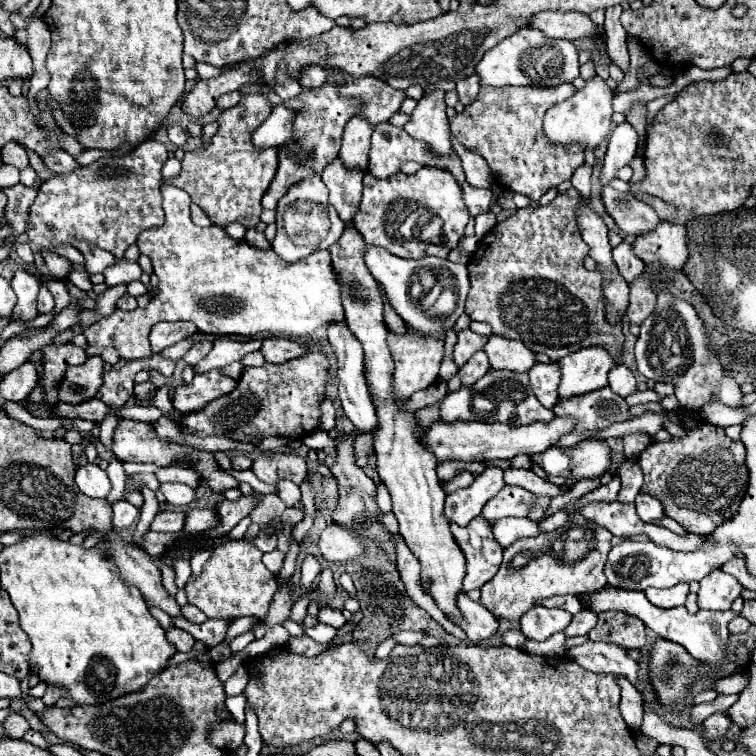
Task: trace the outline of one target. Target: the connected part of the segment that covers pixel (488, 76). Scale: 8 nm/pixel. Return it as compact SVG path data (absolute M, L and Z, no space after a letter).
M520 28L486 52L476 66L476 74L482 86L558 86L578 78L578 66L578 52L572 42L546 38L534 28Z

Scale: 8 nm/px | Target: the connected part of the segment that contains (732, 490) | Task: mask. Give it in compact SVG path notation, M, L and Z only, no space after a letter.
M702 422L698 428L688 430L684 438L674 438L670 442L650 442L648 448L638 456L638 464L644 472L642 492L656 496L664 504L664 514L674 518L680 526L684 526L690 534L708 536L716 530L724 520L728 520L740 506L748 486L748 468L744 464L744 444L738 440L730 440L724 428Z

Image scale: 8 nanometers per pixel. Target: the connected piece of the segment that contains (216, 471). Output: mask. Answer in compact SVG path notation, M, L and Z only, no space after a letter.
M120 420L118 430L114 434L114 446L112 446L116 458L120 462L140 462L140 464L156 464L156 466L182 466L190 468L192 472L198 474L202 484L206 484L206 490L222 494L228 488L238 488L240 482L224 470L210 452L192 448L188 444L176 444L170 440L162 440L156 436L156 430L150 422L138 422L138 420Z

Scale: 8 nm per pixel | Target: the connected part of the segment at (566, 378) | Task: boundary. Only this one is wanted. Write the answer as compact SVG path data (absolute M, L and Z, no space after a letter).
M600 346L582 348L564 356L558 364L562 372L558 400L582 396L608 386L608 372L616 366L612 356Z

